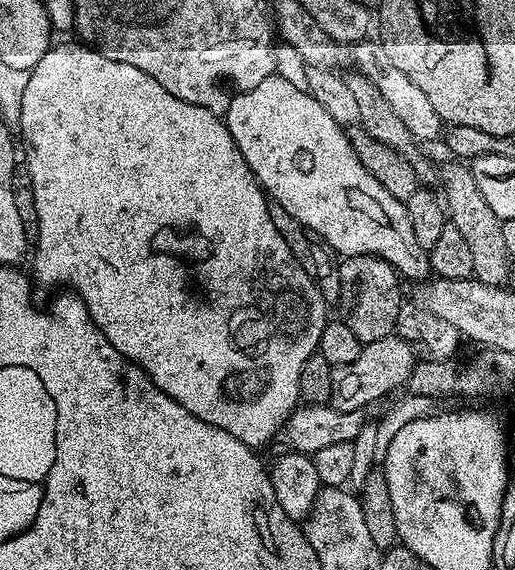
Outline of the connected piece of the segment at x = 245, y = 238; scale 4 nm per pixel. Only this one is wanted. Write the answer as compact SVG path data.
M86 43L74 44L52 44L51 48L45 51L45 55L41 55L41 59L30 69L28 82L25 86L25 95L22 96L21 117L17 129L18 132L23 132L23 141L27 144L25 164L29 175L33 179L33 199L37 203L37 219L39 220L39 239L33 245L33 257L35 253L34 280L38 284L40 281L43 285L63 285L59 287L66 287L75 296L79 297L85 303L93 323L97 323L97 327L101 327L105 339L109 339L109 343L113 343L113 347L117 352L125 359L132 361L137 368L146 371L147 378L161 391L165 391L165 395L169 395L177 404L185 407L185 411L189 411L194 417L209 423L213 427L221 427L221 431L229 431L229 435L241 439L241 443L252 447L260 447L259 445L274 439L275 432L278 429L280 432L286 426L288 419L290 419L292 413L295 412L300 404L299 384L301 383L301 371L305 367L307 360L319 348L321 331L325 331L329 320L329 314L327 314L329 303L321 295L317 283L307 274L305 267L300 265L297 259L293 259L293 251L289 251L281 231L277 231L277 227L273 227L273 219L267 210L269 198L264 193L263 186L259 184L259 180L253 175L249 163L245 163L245 159L241 155L233 135L227 130L226 120L220 114L209 111L205 107L197 107L193 103L185 103L185 99L177 99L177 95L169 95L169 91L165 91L165 87L161 87L161 83L157 83L157 79L153 79L153 75L145 75L145 71L141 71L138 67L129 67L129 63L121 63L117 59L105 59L105 55L101 55Z

